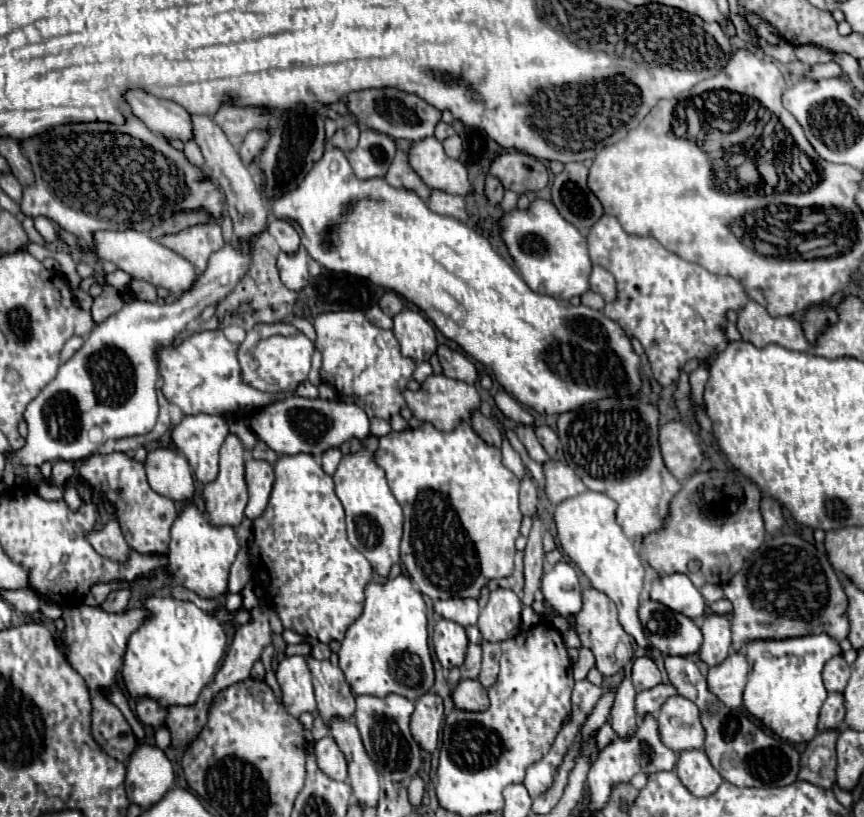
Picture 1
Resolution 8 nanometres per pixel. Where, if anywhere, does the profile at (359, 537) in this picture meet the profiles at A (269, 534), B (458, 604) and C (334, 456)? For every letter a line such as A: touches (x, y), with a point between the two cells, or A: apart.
A: touches (346, 530)
B: apart
C: touches (337, 465)

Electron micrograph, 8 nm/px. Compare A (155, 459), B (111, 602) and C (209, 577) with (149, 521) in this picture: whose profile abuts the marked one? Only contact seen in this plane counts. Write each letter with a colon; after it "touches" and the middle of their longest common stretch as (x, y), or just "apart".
A: touches (156, 491)
B: apart
C: touches (170, 531)

